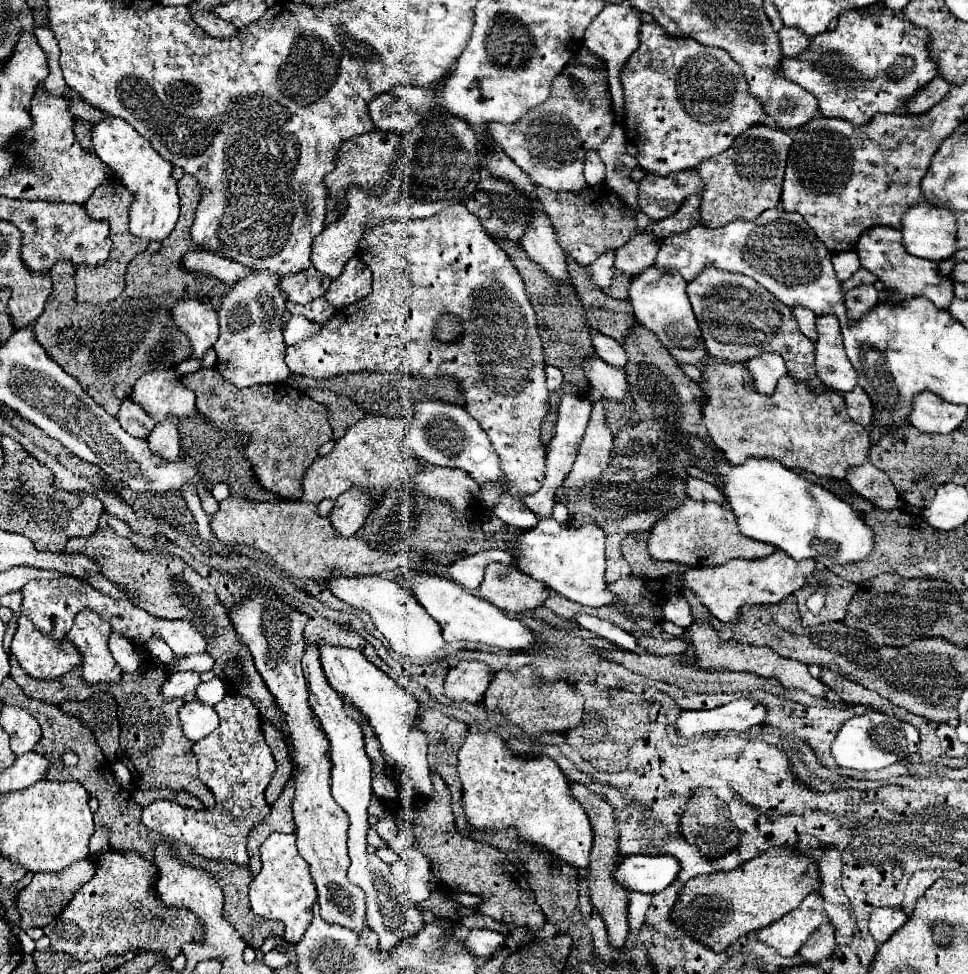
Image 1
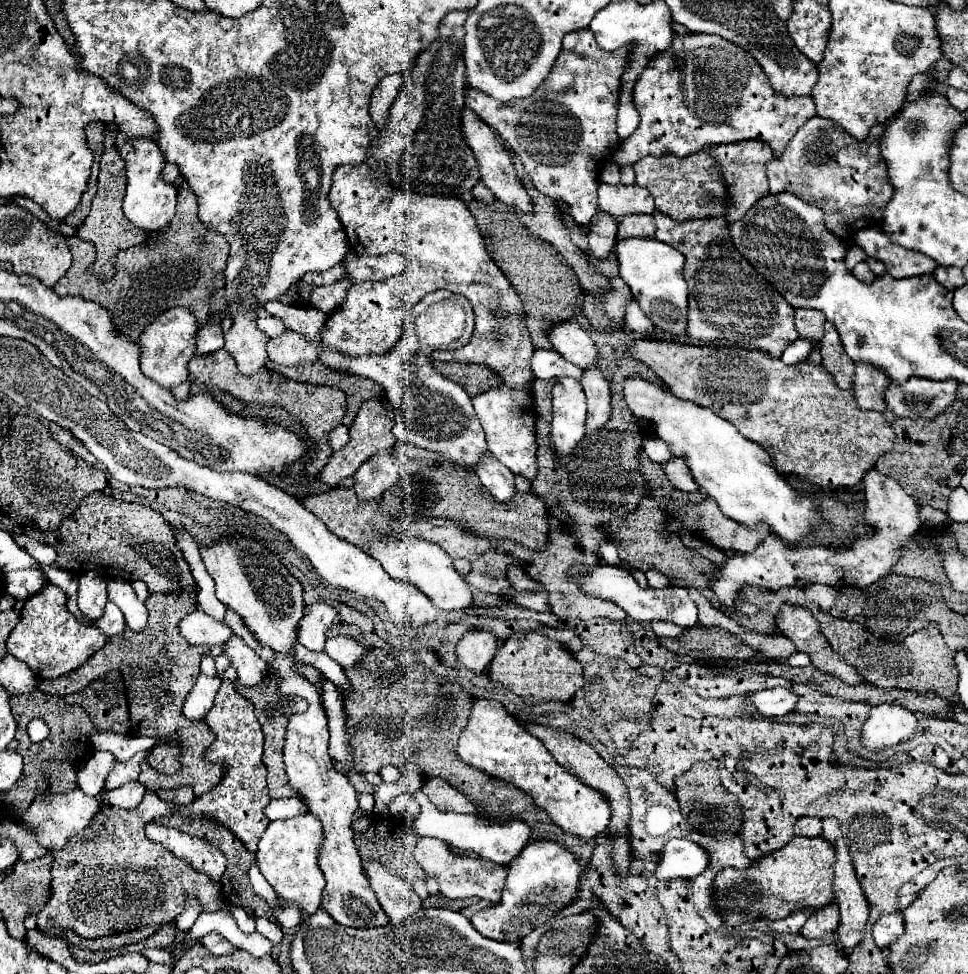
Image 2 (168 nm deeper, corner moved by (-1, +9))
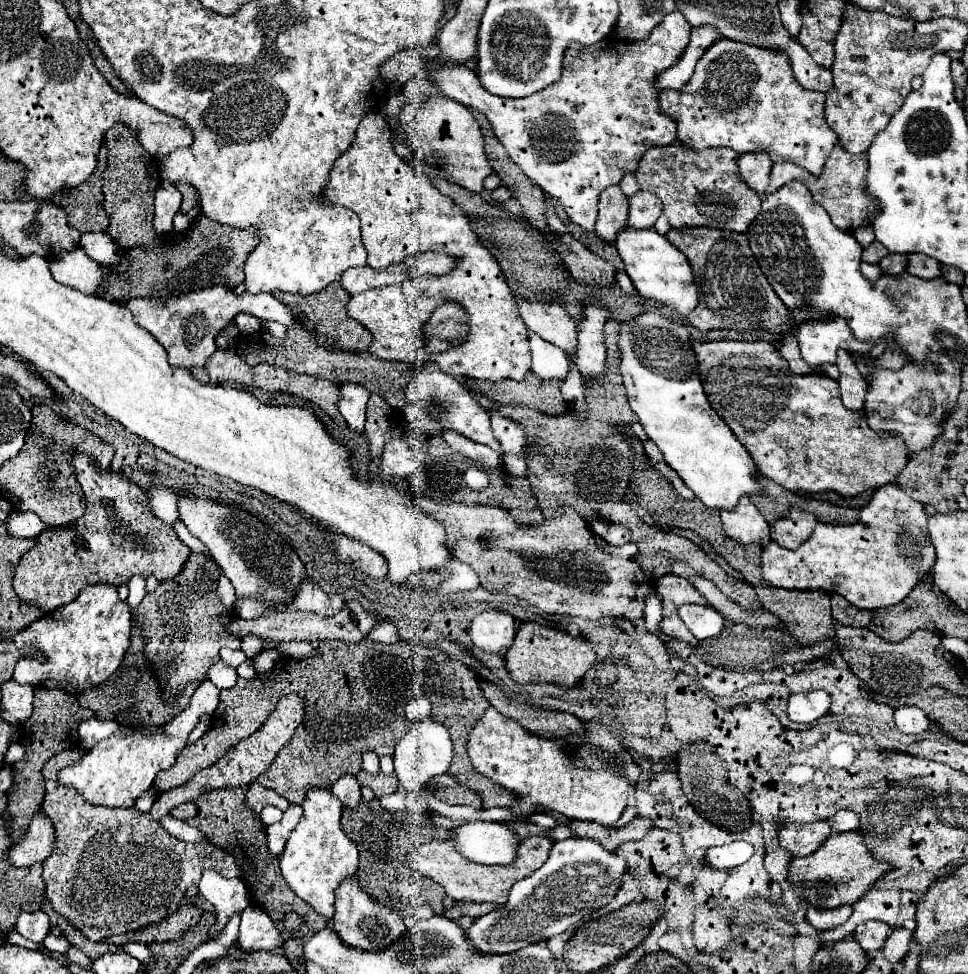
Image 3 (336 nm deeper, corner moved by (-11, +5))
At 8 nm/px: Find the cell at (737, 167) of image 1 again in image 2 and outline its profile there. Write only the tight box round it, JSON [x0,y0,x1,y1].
[711,140,773,222]

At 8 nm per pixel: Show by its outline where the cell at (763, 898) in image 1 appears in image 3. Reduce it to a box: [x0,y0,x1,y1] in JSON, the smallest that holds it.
[789,832,891,910]

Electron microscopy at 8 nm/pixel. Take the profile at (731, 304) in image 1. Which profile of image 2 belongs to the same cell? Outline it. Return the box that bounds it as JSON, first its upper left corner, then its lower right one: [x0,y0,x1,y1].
[655,212,799,358]

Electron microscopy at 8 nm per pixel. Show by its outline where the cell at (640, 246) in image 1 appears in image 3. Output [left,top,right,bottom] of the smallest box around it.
[627,192,661,230]

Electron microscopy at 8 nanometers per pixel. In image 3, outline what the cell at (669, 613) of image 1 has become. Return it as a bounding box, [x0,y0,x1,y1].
[679,604,725,640]

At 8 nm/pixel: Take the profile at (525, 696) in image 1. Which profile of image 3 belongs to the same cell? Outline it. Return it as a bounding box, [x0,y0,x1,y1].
[505,622,595,690]

